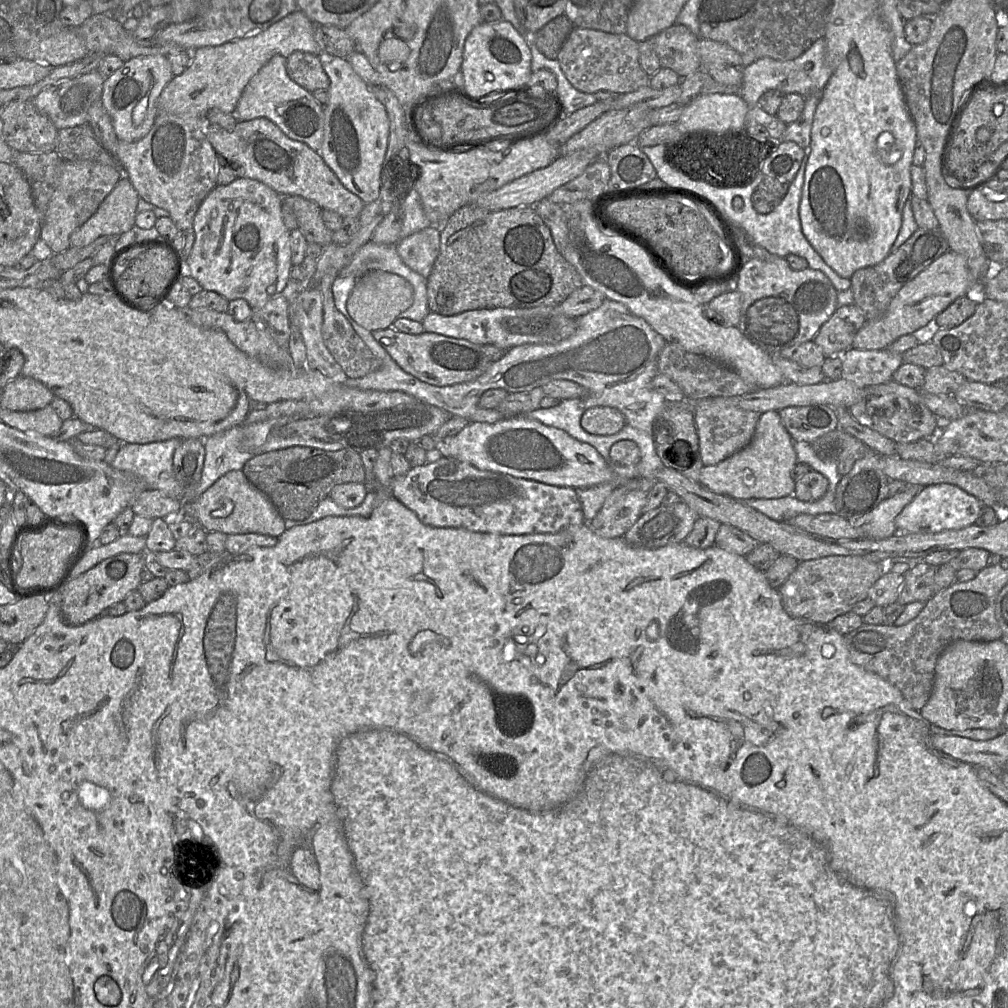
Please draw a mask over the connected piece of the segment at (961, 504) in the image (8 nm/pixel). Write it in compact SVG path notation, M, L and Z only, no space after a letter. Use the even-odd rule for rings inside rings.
M941 483L922 487L914 499L897 516L896 533L939 533L959 530L976 523L983 505L973 495L956 485Z

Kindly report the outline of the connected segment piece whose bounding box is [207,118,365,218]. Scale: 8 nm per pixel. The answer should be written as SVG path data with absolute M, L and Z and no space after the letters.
M267 118L238 121L231 131L207 124L207 139L216 153L233 166L238 177L258 180L281 196L301 196L343 218L359 217L365 206L358 196L343 186L318 152L303 142L289 138Z

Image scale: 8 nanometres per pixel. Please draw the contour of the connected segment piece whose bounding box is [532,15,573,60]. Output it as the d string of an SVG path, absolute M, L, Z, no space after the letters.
M560 15L537 32L532 33L534 42L539 51L547 58L557 60L558 53L573 28L573 23Z

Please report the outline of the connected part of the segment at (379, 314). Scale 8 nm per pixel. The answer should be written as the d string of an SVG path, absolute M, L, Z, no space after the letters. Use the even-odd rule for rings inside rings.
M371 271L356 281L347 300L347 311L363 328L369 331L392 327L399 315L406 311L414 300L412 285L403 277L386 271Z

